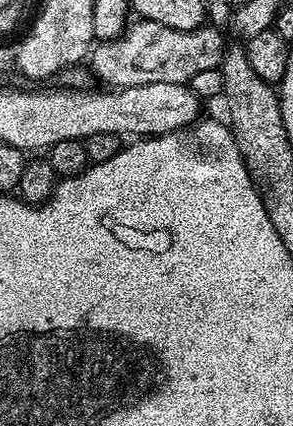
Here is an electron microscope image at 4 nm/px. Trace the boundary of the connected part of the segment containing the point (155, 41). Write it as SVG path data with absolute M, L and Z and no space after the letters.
M138 18L130 22L115 39L98 42L92 48L91 70L102 84L110 88L131 85L155 85L155 81L188 84L195 73L203 69L218 69L225 55L227 40L210 25L202 25L193 31L167 29L150 19Z

